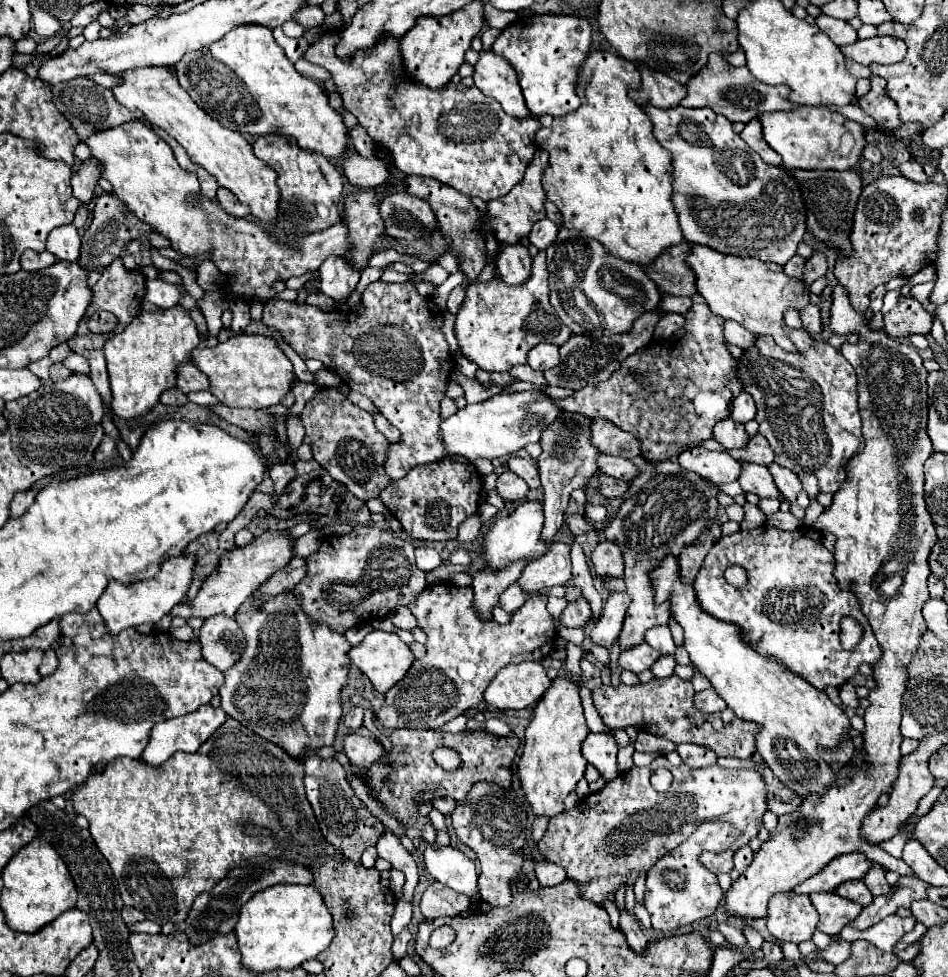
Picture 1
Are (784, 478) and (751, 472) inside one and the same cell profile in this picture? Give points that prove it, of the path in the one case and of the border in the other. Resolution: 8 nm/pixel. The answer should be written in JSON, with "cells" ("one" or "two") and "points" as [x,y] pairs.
{"cells":"two","points":[[768,467],[770,473],[772,474],[772,477],[774,478],[775,486],[779,489],[779,494],[782,494],[782,497],[785,500]]}

